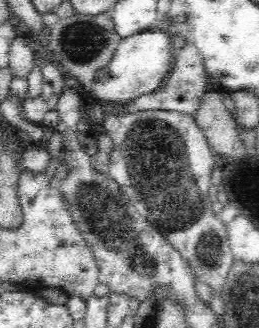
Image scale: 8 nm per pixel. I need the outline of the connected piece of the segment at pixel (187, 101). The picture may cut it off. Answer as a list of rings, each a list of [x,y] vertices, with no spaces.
[[[186,41],[181,48],[173,49],[174,65],[170,75],[166,78],[165,84],[159,93],[150,96],[143,96],[135,100],[132,104],[125,105],[123,110],[126,113],[145,112],[147,110],[165,110],[177,111],[179,113],[191,114],[194,112],[197,104],[199,104],[199,96],[203,94],[205,85],[209,80],[203,58],[195,43]]]

